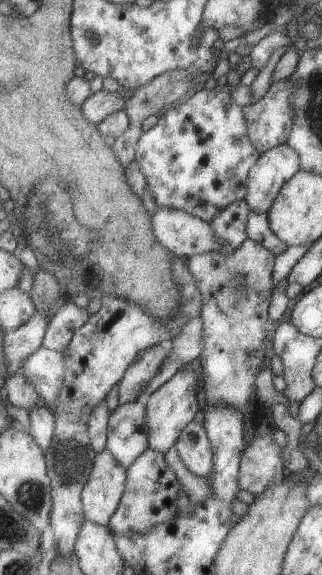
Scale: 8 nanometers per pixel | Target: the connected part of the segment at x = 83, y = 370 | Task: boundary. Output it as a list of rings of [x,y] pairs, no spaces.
[[[177,255],[173,260],[173,276],[177,286],[181,288],[181,308],[175,316],[169,318],[167,328],[161,326],[159,320],[155,322],[155,318],[147,314],[145,308],[139,306],[137,302],[107,296],[102,300],[99,311],[89,318],[89,322],[75,334],[63,352],[66,366],[65,380],[59,394],[59,406],[54,411],[57,432],[51,448],[46,452],[54,505],[51,527],[57,554],[65,556],[73,554],[85,524],[82,493],[89,483],[98,456],[89,435],[89,420],[93,410],[106,400],[113,386],[123,380],[123,376],[132,367],[140,352],[145,352],[154,345],[172,343],[191,320],[195,320],[199,314],[202,315],[203,294],[189,266],[189,257]]]

